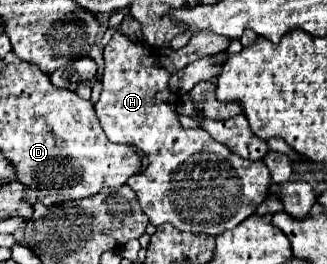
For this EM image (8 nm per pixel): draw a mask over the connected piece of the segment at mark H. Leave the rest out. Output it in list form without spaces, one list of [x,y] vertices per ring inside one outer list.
[[[113,33],[105,51],[105,73],[103,73],[103,91],[101,99],[95,105],[97,117],[109,141],[129,143],[139,147],[147,157],[149,165],[143,173],[131,177],[127,185],[135,191],[139,205],[149,217],[151,225],[171,223],[179,231],[201,231],[207,235],[221,235],[227,229],[233,229],[247,217],[251,217],[261,201],[267,197],[271,175],[263,161],[247,161],[231,153],[223,143],[215,141],[203,129],[183,129],[177,115],[177,95],[169,91],[169,73],[159,67],[157,55],[147,43],[135,43],[121,33]]]

